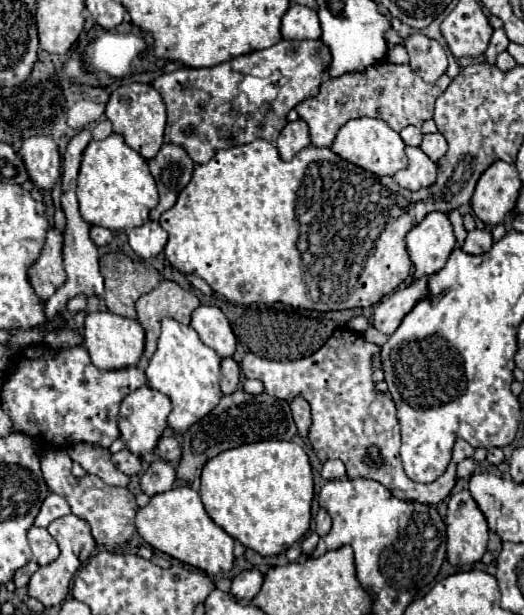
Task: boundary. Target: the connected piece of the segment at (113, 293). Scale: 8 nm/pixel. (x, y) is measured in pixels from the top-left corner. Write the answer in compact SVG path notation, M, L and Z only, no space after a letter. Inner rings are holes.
M105 253L99 259L105 279L103 301L111 313L135 319L135 301L155 289L161 275L145 261L131 259L123 253Z

